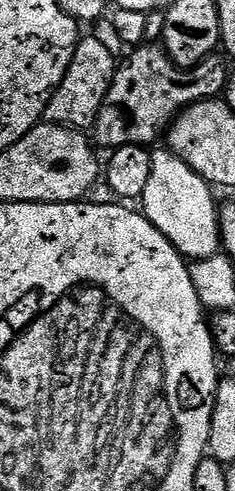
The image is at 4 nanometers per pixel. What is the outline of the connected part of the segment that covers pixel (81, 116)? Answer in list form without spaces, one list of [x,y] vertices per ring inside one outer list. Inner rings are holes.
[[[82,36],[78,40],[71,65],[68,66],[59,89],[48,102],[43,116],[44,122],[71,127],[74,130],[92,128],[96,124],[98,111],[109,92],[117,64],[117,57],[114,57],[107,44],[97,37]]]

